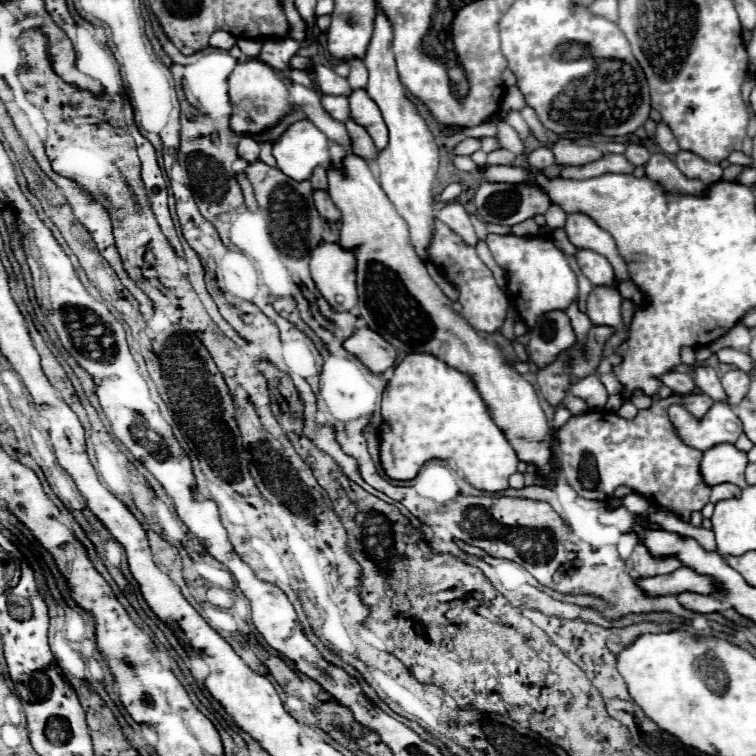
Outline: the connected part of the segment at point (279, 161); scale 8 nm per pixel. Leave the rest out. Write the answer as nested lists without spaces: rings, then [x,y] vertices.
[[[298,120],[274,144],[276,166],[292,180],[308,180],[316,166],[330,164],[330,142],[310,120]]]

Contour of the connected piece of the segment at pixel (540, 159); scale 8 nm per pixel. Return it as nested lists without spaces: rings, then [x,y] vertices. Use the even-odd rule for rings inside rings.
[[[546,146],[536,148],[534,152],[528,154],[528,162],[530,162],[530,166],[536,168],[536,170],[546,168],[546,166],[552,166],[554,160],[556,160],[556,158],[554,158],[554,152],[552,152],[550,148],[546,148]]]

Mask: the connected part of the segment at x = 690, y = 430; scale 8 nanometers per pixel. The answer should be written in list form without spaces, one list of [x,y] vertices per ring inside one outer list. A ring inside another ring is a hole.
[[[716,402],[702,420],[690,416],[682,406],[670,406],[668,414],[680,438],[702,452],[722,442],[734,444],[742,434],[742,422],[726,402]]]

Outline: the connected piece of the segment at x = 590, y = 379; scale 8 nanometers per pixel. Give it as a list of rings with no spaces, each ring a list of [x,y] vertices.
[[[598,372],[572,380],[570,394],[586,400],[590,408],[604,408],[608,402],[608,392],[606,392],[606,386],[600,382]]]

